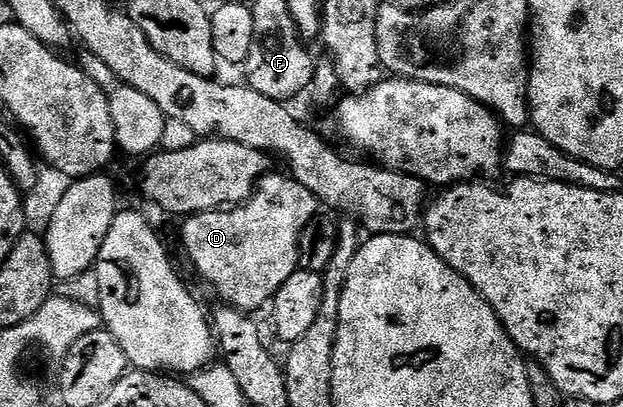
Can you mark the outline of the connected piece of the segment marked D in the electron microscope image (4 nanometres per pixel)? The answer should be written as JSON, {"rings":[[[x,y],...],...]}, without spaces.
{"rings":[[[265,174],[250,197],[239,206],[193,214],[183,219],[180,238],[184,241],[184,254],[189,264],[196,269],[197,276],[220,297],[221,303],[235,306],[238,310],[257,312],[271,303],[278,288],[282,288],[282,284],[286,284],[286,280],[290,280],[292,273],[299,267],[298,240],[306,224],[317,217],[316,197],[302,188],[302,184],[298,184],[295,178],[284,174]]]}

